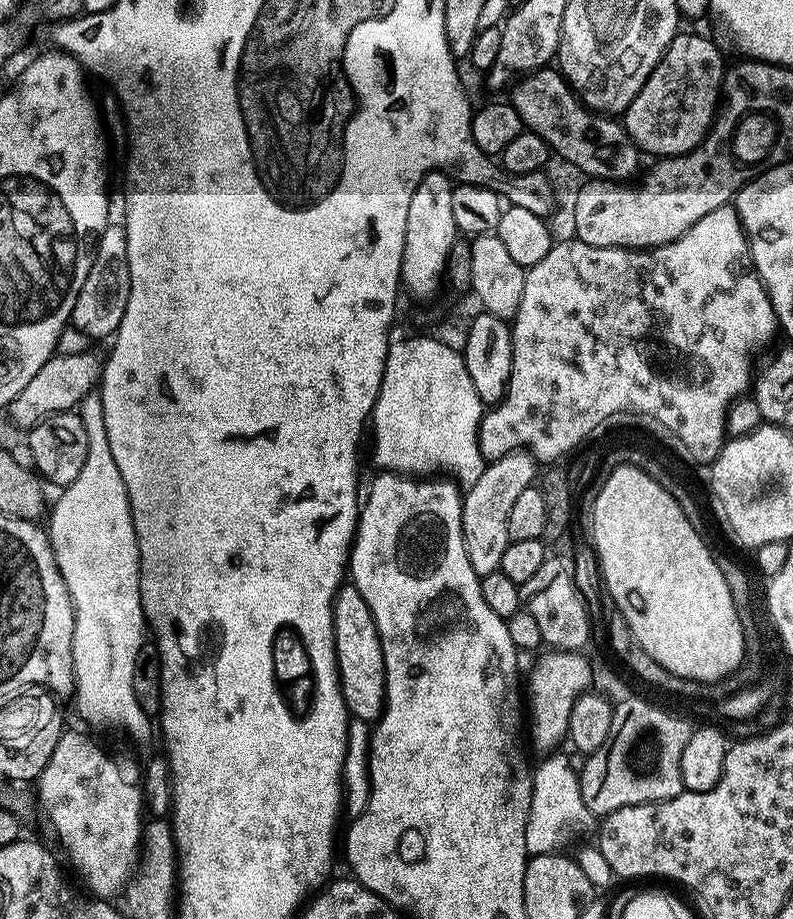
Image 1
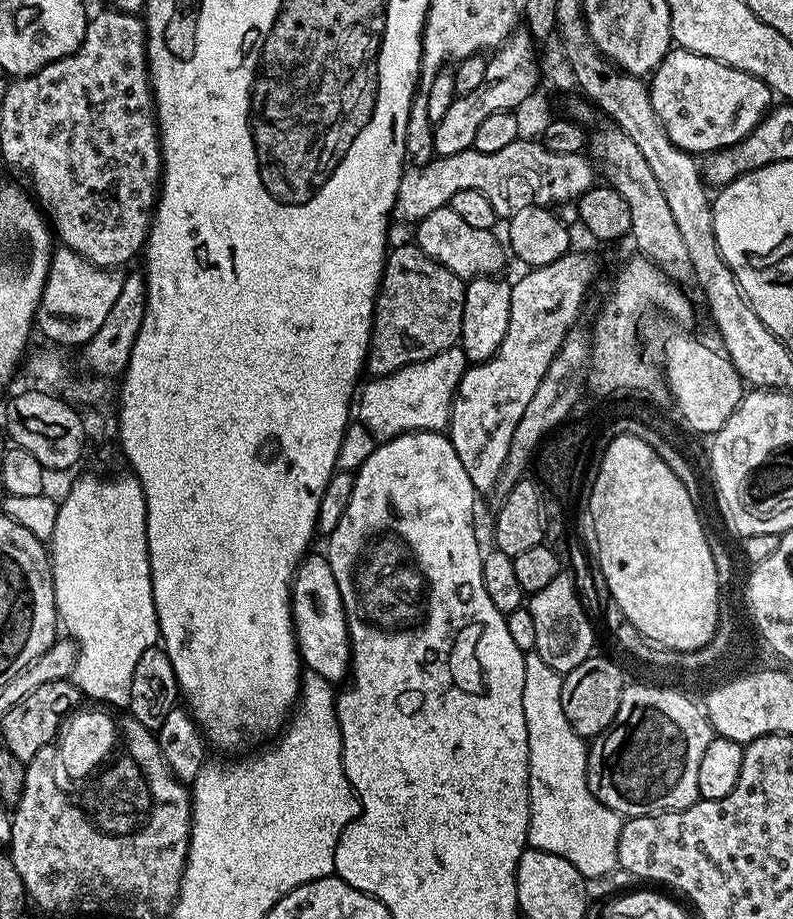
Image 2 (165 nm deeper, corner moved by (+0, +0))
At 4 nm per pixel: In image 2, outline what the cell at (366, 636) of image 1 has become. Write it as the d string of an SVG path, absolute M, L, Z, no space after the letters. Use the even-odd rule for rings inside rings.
M305 555L296 566L292 589L292 626L296 630L296 647L300 649L303 667L314 674L322 674L333 686L347 681L352 666L352 643L348 637L348 619L330 570L327 555Z

